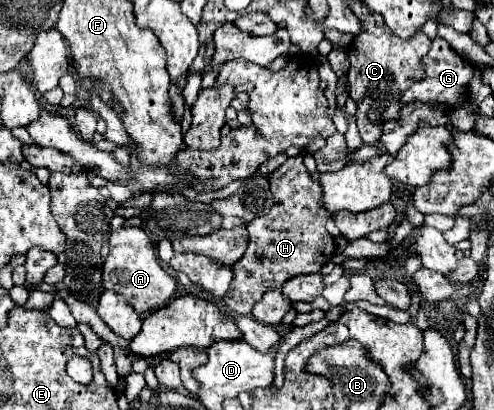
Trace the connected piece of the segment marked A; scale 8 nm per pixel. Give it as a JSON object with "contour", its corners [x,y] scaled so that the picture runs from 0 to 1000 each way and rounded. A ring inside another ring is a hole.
{"contour":[[[245,554],[221,578],[225,617],[209,646],[209,700],[249,720],[277,763],[314,759],[346,734],[358,685],[326,651],[314,588],[285,554]]]}

